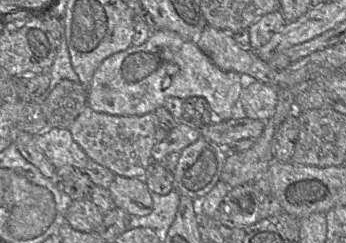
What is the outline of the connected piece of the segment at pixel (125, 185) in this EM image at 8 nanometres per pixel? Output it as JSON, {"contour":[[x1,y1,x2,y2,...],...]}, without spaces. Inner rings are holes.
{"contour":[[116,175,107,188,116,207,129,215,147,216,153,210,150,190,142,178,127,178]]}

